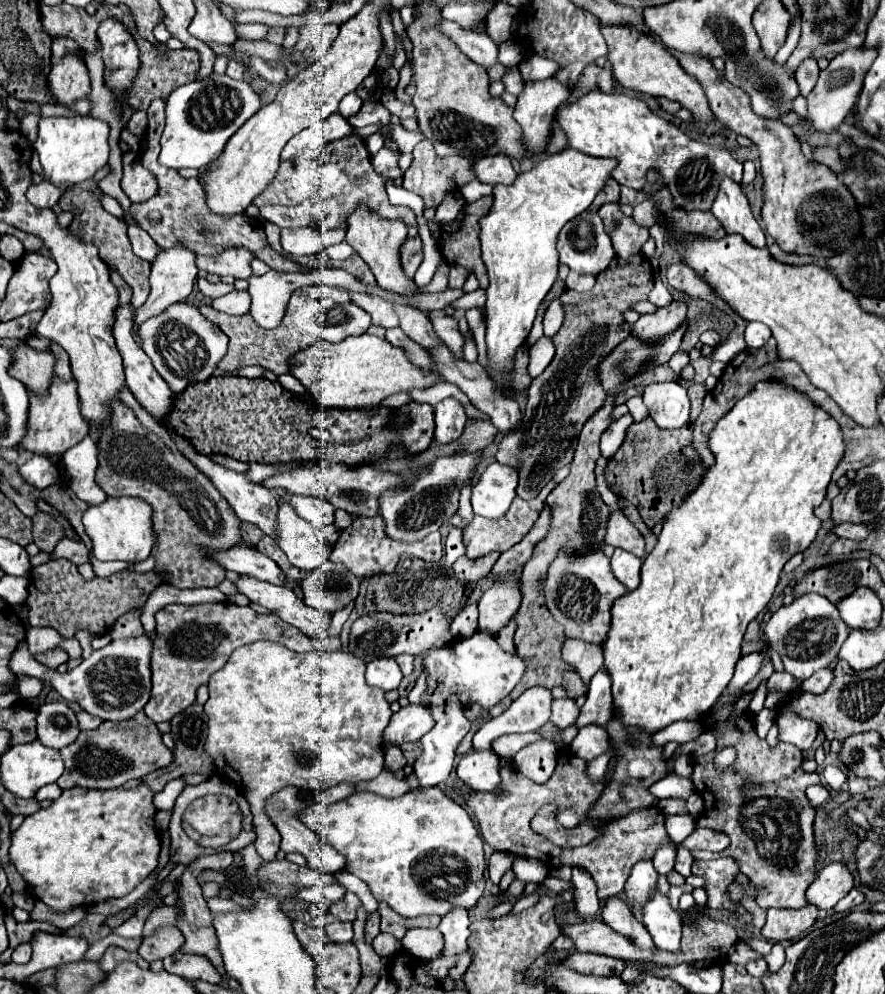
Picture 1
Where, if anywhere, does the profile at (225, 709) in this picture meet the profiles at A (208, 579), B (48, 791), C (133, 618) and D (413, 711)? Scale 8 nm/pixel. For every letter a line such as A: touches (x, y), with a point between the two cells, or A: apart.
A: apart
B: apart
C: apart
D: touches (384, 730)

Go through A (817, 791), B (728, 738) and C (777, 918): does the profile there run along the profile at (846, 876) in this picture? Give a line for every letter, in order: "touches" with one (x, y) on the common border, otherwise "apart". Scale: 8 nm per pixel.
A: apart
B: touches (809, 886)
C: touches (815, 906)

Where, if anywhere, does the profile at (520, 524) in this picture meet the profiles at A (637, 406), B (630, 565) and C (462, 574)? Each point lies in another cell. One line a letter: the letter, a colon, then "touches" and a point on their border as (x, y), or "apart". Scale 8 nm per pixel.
A: apart
B: apart
C: touches (481, 556)

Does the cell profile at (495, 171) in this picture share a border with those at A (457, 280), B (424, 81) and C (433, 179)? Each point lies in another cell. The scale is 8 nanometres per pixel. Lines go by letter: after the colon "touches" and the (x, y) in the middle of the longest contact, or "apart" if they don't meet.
A: apart
B: touches (496, 154)
C: touches (471, 170)

